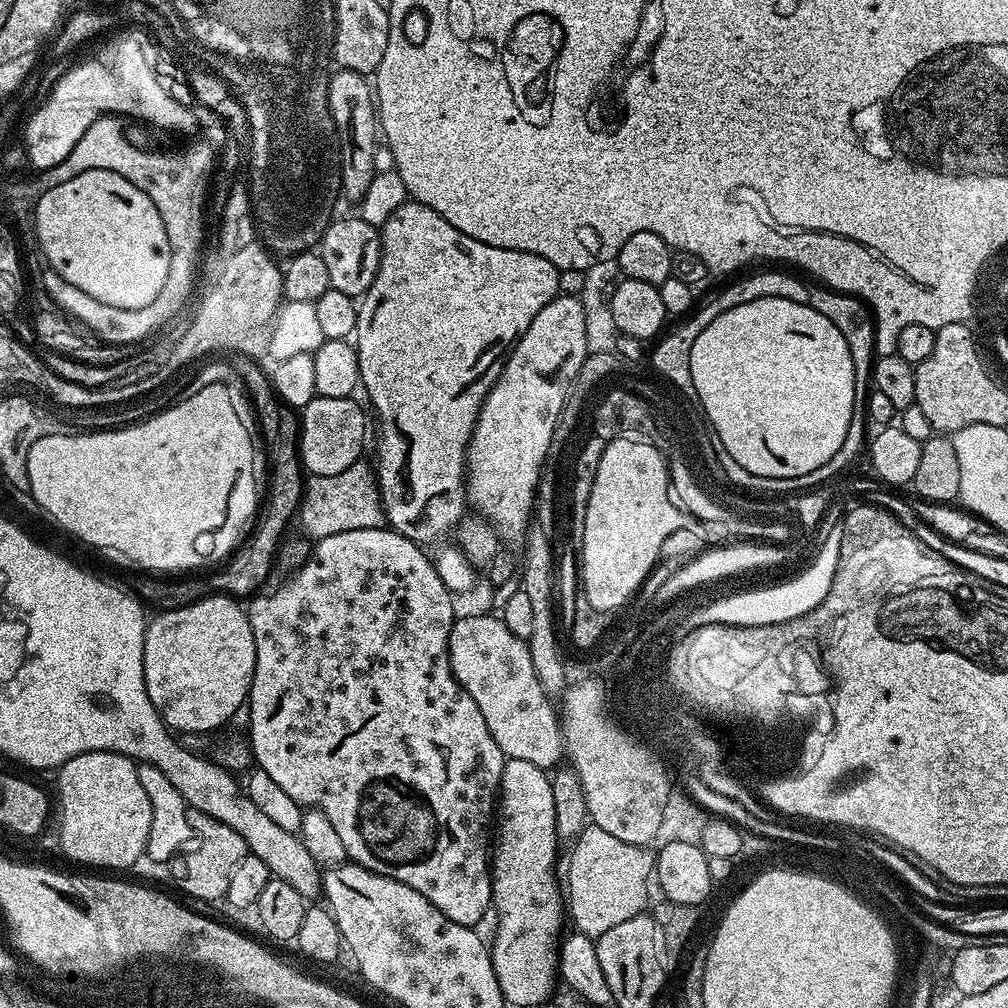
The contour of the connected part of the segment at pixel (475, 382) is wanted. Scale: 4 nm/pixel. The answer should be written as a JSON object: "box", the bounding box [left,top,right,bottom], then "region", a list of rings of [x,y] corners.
{"box":[354,198,560,546],"region":[[[408,198],[398,206],[379,229],[380,234],[380,265],[371,286],[365,290],[359,301],[356,313],[358,322],[354,333],[354,343],[360,367],[360,382],[363,391],[368,391],[368,400],[380,419],[380,437],[376,440],[376,484],[380,488],[381,502],[387,523],[392,531],[410,538],[416,544],[429,546],[440,540],[464,519],[466,515],[466,453],[480,407],[490,394],[494,382],[504,369],[506,350],[511,349],[521,334],[538,318],[538,310],[555,300],[560,292],[560,269],[555,268],[546,258],[538,254],[530,254],[522,250],[510,250],[498,246],[486,246],[486,242],[478,242],[478,238],[470,238],[470,234],[462,234],[462,230],[454,230],[442,214],[430,210],[430,206],[419,204]]]}

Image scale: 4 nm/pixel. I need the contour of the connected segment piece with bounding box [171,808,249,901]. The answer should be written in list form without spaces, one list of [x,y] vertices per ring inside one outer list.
[[[193,808],[188,810],[188,821],[192,827],[194,839],[187,851],[171,865],[171,868],[173,867],[172,876],[176,879],[177,886],[186,895],[193,896],[196,900],[223,901],[228,894],[230,874],[234,870],[234,866],[238,866],[238,862],[242,862],[242,858],[249,855],[246,842],[242,842],[242,834],[230,830],[230,826]]]

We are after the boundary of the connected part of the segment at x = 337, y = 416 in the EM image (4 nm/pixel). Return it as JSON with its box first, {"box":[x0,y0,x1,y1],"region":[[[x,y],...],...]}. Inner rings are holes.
{"box":[300,396,364,475],"region":[[[315,396],[302,410],[300,422],[300,459],[311,475],[334,475],[361,459],[364,448],[364,412],[352,398]]]}

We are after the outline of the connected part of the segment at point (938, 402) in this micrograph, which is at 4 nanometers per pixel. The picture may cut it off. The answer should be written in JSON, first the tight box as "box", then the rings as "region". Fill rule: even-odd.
{"box":[915,323,1001,434],"region":[[[967,323],[951,324],[936,329],[934,351],[926,362],[915,365],[916,402],[926,414],[933,433],[951,434],[966,426],[996,426],[996,391],[1001,385],[984,373],[976,340]]]}

